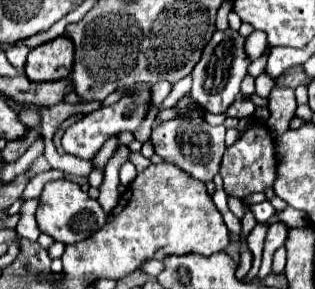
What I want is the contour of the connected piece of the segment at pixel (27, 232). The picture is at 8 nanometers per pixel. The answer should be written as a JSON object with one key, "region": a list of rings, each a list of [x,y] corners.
{"region":[[[38,199],[26,201],[24,207],[20,209],[22,217],[20,217],[18,225],[16,225],[18,235],[20,235],[20,237],[26,237],[26,239],[30,239],[30,241],[36,241],[38,235],[40,235],[40,229],[38,229],[36,219],[34,219],[34,211],[36,211],[36,209],[38,209]]]}

